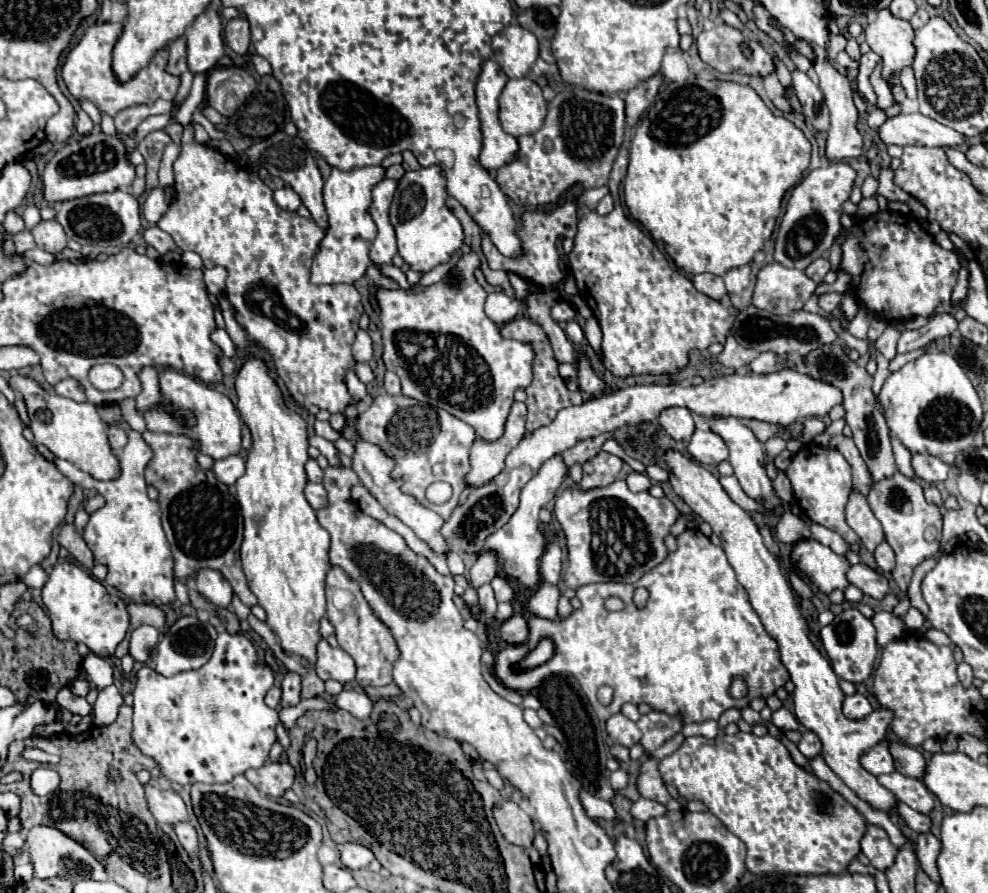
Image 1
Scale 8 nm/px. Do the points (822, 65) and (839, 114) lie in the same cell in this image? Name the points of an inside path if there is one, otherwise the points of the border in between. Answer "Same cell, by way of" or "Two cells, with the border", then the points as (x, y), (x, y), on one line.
Same cell, by way of (829, 90)

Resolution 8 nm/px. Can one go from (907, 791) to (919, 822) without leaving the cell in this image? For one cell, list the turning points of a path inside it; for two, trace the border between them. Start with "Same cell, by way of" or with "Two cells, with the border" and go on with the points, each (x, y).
Two cells, with the border (897, 799), (901, 800), (904, 804), (910, 806), (912, 810), (920, 812), (920, 814), (930, 815)

